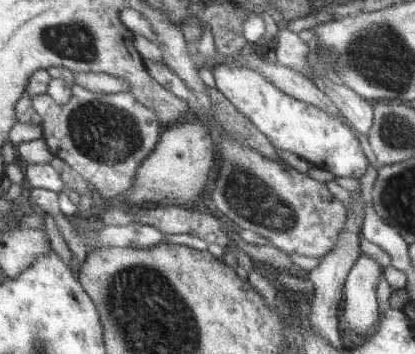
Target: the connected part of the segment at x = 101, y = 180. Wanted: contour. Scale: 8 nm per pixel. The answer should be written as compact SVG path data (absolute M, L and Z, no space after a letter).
M73 84L71 99L65 104L57 104L49 93L35 95L31 102L33 109L41 117L43 139L49 150L55 157L61 158L74 168L87 182L93 184L101 196L105 196L105 199L112 203L126 197L129 188L133 186L137 168L152 154L164 129L153 108L141 104L128 90L105 94L91 92L78 84Z

